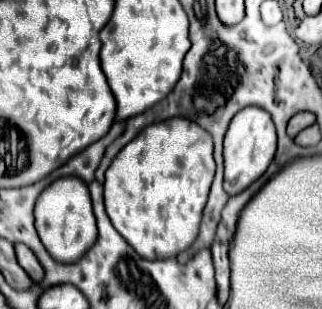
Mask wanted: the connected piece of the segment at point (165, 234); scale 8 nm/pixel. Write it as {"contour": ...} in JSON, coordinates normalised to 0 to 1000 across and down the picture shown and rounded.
{"contour":[[[568,379],[512,385],[450,411],[407,463],[394,463],[326,560],[326,676],[351,735],[376,767],[450,838],[525,838],[587,806],[618,761],[630,663],[668,573],[661,443],[618,398]]]}

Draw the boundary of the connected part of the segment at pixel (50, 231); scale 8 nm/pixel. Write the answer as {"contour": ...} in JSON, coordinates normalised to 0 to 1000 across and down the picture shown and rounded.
{"contour":[[[189,573],[165,586],[115,644],[109,657],[109,741],[121,754],[127,786],[152,812],[171,845],[189,851],[233,851],[301,767],[301,722],[283,676],[283,638],[270,599],[245,573]]]}

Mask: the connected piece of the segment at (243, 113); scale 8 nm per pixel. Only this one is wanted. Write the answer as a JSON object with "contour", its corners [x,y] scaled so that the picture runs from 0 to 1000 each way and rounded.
{"contour":[[[761,346],[748,353],[730,385],[717,392],[705,437],[699,437],[699,592],[705,631],[742,631],[761,618],[786,586],[798,586],[835,540],[860,476],[860,430],[842,392],[842,372],[804,346]]]}

